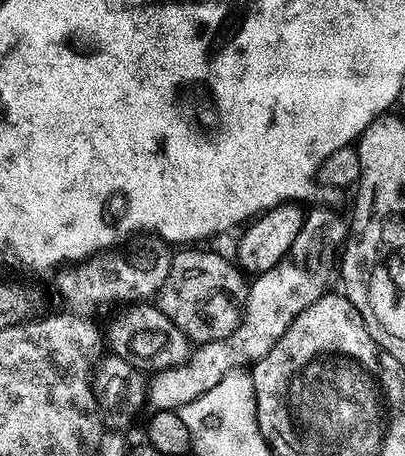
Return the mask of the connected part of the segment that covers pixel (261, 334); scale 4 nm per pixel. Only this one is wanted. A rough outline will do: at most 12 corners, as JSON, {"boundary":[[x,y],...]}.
{"boundary":[[305,214],[286,257],[251,280],[230,337],[151,376],[178,409],[251,368],[329,294],[350,223]]}

